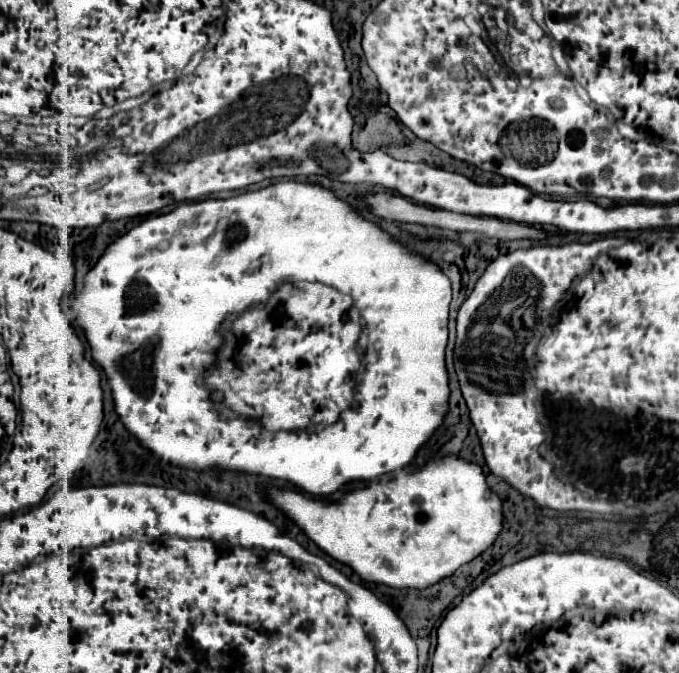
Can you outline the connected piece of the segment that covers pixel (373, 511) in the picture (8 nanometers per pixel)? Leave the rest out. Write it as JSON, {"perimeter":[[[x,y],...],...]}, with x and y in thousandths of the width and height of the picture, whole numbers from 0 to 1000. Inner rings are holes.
{"perimeter":[[[679,673],[638,679],[611,703],[591,703],[582,712],[546,715],[538,724],[517,727],[496,747],[405,721],[393,724],[393,744],[414,756],[470,816],[514,840],[532,860],[582,875],[629,875],[667,854],[679,840],[720,816],[741,783],[741,756],[732,733],[717,724],[705,688],[679,679]]]}

